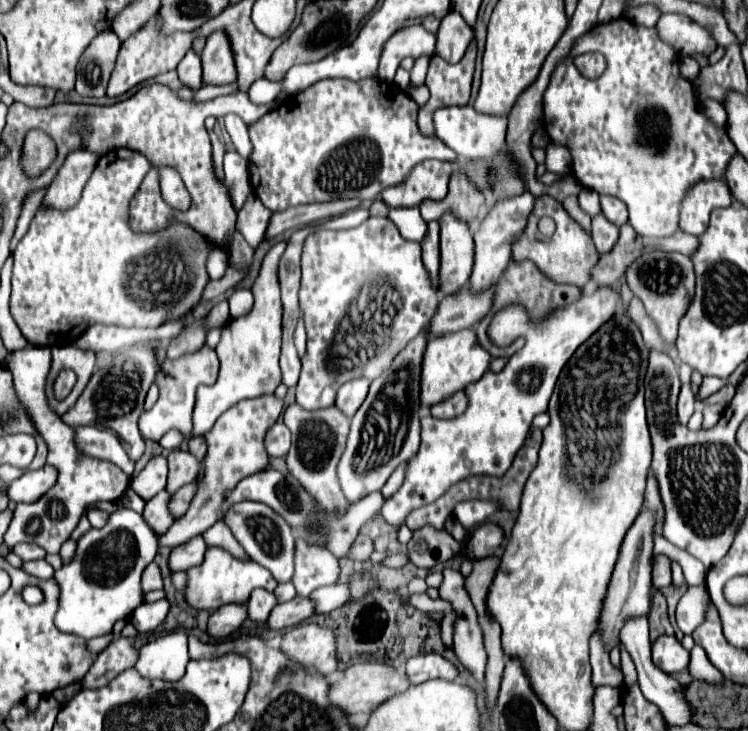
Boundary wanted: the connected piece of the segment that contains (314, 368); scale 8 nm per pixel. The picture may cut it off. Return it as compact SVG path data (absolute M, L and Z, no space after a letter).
M368 218L350 230L320 230L306 238L302 252L302 288L300 308L308 334L306 356L298 382L298 404L306 410L334 406L338 388L352 378L380 376L394 356L416 338L438 308L438 294L430 286L428 272L422 264L420 244L400 236L390 218Z

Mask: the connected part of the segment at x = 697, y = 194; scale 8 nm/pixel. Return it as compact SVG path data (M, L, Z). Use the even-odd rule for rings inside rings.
M700 182L686 194L680 208L680 230L692 236L702 236L708 228L710 212L714 208L728 208L732 204L726 182Z

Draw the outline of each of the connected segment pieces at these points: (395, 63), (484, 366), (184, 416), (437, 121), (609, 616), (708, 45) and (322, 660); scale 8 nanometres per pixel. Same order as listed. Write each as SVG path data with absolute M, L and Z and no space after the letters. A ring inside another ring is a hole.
M422 26L402 28L384 44L384 52L380 58L380 72L378 72L380 80L392 82L394 72L398 70L400 62L406 56L412 56L414 60L420 56L432 58L434 50L436 50L436 36L432 32L428 32Z
M464 328L464 330L442 334L442 336L432 336L428 340L428 348L424 352L424 362L422 362L422 394L420 394L422 404L432 406L436 402L442 402L454 392L464 390L470 382L480 380L482 374L490 368L490 360L492 356L476 340L474 328Z
M202 346L198 352L194 354L186 354L180 356L176 360L164 360L162 362L162 370L160 370L160 378L158 378L158 386L160 386L160 398L158 402L152 406L152 410L144 412L140 416L140 432L146 440L160 440L170 428L178 428L184 434L190 434L192 430L192 410L194 410L194 396L196 396L196 388L200 384L214 384L216 376L218 376L220 363L216 358L216 352L208 346Z
M470 104L438 108L432 120L434 120L434 132L440 136L440 140L448 144L460 158L466 160L490 160L490 156L498 152L506 140L506 118L480 114Z
M640 512L632 528L628 530L622 548L620 548L620 560L614 568L612 582L604 600L604 612L600 618L600 628L604 630L604 638L610 638L620 632L622 620L626 616L644 616L650 610L650 588L652 588L652 528L654 518L650 512Z
M662 14L658 24L658 34L664 42L668 42L680 56L690 56L694 52L702 52L710 56L716 50L710 34L682 14Z
M298 624L286 630L280 648L302 666L314 666L324 676L330 676L338 666L336 634L318 624Z

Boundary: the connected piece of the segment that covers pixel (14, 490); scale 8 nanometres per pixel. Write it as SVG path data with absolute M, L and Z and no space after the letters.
M44 466L40 470L28 470L24 476L14 480L8 488L10 502L36 502L40 496L44 496L52 484L56 482L56 468Z

